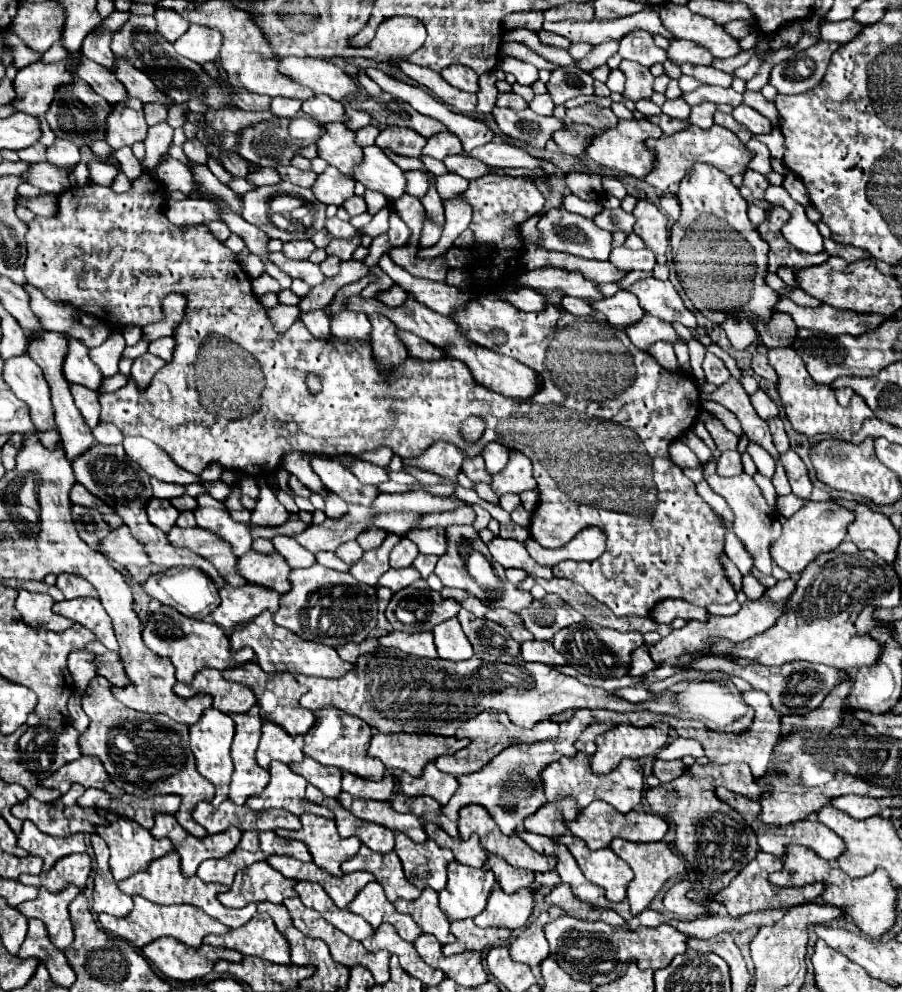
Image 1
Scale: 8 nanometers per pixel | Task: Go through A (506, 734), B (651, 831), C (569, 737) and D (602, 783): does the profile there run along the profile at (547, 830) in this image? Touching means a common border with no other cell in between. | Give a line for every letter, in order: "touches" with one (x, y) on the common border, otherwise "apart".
A: apart
B: touches (571, 819)
C: touches (533, 814)
D: touches (567, 798)

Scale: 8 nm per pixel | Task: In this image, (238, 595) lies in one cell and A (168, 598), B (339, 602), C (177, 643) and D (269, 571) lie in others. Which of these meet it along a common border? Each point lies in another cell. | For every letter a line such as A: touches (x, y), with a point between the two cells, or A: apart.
A: touches (219, 602)
B: touches (278, 605)
C: touches (220, 627)
D: touches (262, 587)

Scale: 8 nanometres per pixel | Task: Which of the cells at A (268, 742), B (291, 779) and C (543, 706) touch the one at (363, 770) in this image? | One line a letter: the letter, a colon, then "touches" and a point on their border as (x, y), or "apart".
A: touches (302, 746)
B: apart
C: touches (352, 715)

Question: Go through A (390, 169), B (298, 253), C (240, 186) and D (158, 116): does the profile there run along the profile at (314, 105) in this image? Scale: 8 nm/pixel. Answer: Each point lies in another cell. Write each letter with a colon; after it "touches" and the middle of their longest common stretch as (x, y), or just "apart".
A: apart
B: apart
C: apart
D: apart

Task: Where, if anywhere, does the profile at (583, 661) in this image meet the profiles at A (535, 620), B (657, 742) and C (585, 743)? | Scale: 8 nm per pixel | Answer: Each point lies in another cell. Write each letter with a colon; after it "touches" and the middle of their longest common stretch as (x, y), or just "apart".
A: touches (566, 627)
B: apart
C: apart

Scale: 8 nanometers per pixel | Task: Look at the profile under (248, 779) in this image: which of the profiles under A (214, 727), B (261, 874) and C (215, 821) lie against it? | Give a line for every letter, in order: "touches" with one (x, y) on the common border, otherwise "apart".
A: touches (230, 754)
B: apart
C: touches (236, 803)

